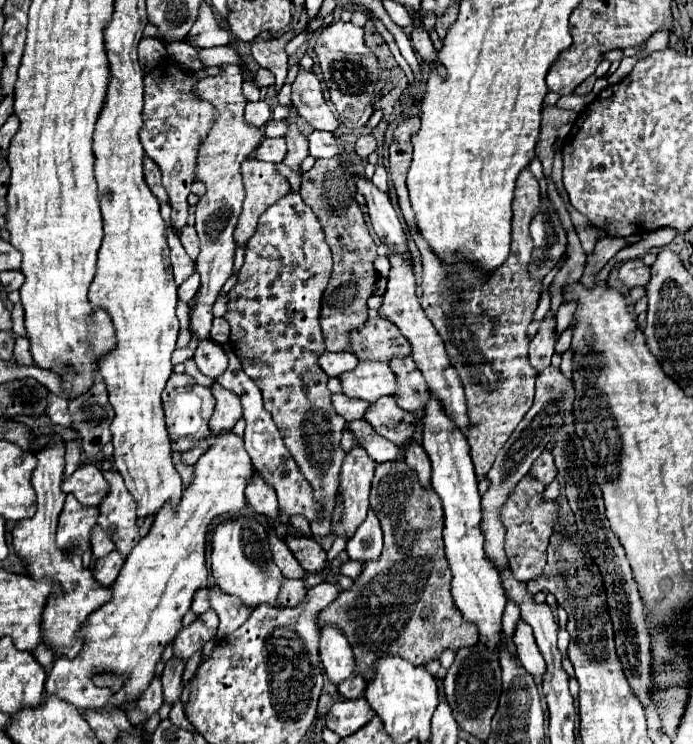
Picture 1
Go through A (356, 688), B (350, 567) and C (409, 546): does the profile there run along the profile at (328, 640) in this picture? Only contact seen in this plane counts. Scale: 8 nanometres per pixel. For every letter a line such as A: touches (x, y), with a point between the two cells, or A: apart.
A: touches (346, 680)
B: apart
C: touches (347, 640)

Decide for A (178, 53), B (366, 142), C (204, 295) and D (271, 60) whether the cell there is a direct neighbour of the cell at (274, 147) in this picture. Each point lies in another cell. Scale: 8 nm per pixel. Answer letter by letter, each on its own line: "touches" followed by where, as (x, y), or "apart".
A: apart
B: apart
C: touches (257, 146)
D: apart

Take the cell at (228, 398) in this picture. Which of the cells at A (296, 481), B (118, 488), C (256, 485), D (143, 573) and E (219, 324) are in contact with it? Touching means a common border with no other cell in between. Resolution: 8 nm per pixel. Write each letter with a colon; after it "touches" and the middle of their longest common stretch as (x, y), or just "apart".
A: touches (234, 393)
B: apart
C: apart
D: touches (222, 430)
E: apart

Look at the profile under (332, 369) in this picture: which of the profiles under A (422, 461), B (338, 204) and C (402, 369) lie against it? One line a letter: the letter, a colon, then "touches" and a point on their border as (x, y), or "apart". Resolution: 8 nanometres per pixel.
A: apart
B: touches (338, 350)
C: apart

